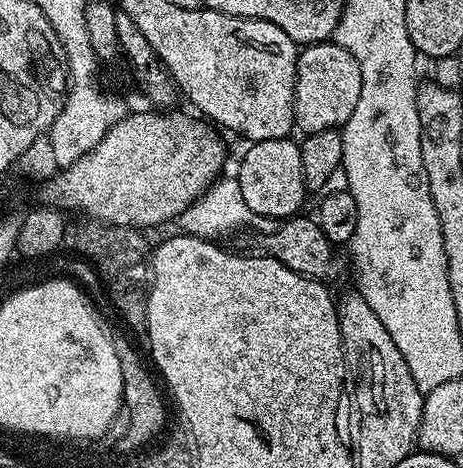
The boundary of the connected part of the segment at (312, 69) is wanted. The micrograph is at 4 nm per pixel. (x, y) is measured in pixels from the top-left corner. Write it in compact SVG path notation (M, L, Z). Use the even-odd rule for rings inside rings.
M333 42L307 44L298 53L294 83L294 123L299 133L307 136L318 131L341 129L352 118L360 98L360 62L344 46Z

